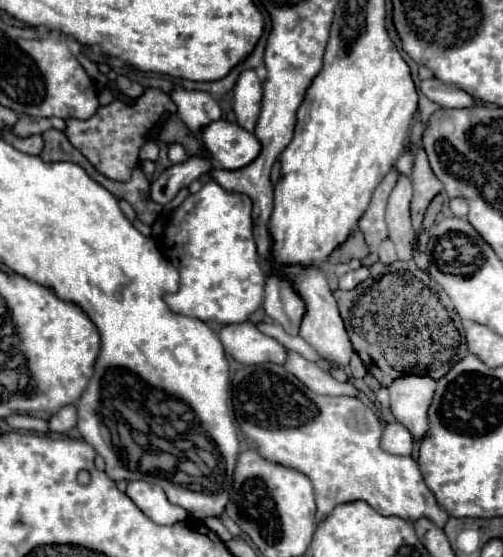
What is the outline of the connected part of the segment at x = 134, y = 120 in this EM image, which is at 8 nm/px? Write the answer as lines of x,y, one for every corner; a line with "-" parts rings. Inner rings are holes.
145,90
145,94
133,104
127,106
121,100
115,100
107,106
101,106
97,110
97,114
89,120
67,120
67,138
71,140
71,144
75,148
79,148
83,152
83,156
99,170
103,172
107,178
111,180
127,180
139,160
139,146
145,138
145,134
159,122
163,112
175,112
177,106
173,104
173,100
159,92
159,90

